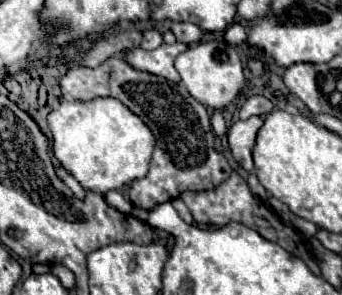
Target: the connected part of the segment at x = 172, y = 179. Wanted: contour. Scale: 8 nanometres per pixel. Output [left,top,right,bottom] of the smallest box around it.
[61,57,231,209]

